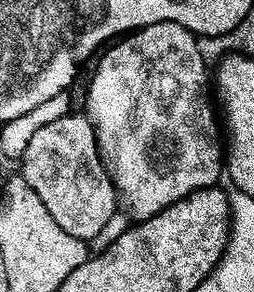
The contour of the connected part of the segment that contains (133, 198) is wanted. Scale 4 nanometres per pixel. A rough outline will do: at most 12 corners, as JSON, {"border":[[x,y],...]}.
{"border":[[193,31],[119,38],[85,114],[123,208],[224,171]]}

